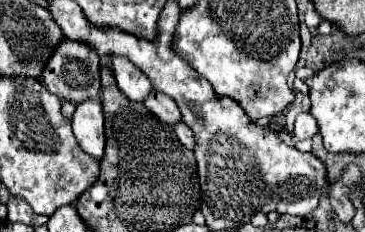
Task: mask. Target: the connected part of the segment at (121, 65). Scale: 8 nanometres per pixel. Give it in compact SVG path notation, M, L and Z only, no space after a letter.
M111 59L111 69L119 83L119 89L129 99L143 101L147 95L151 95L151 91L153 91L151 81L133 63L127 63L127 59Z

